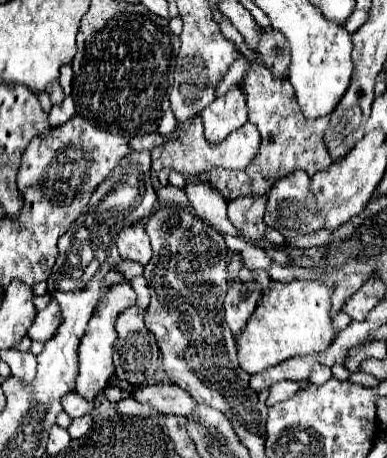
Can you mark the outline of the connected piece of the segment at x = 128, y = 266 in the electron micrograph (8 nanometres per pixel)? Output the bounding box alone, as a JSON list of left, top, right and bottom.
[114,261,144,279]

